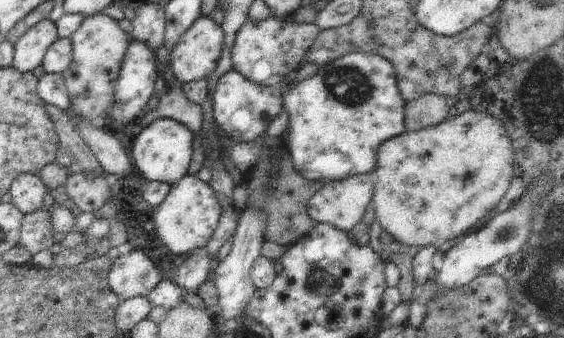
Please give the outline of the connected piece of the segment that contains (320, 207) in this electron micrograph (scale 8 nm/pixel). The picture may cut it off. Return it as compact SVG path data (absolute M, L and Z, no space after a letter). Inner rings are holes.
M358 174L330 183L325 182L307 202L307 212L316 223L327 223L349 233L362 221L373 195L374 185L368 174Z

